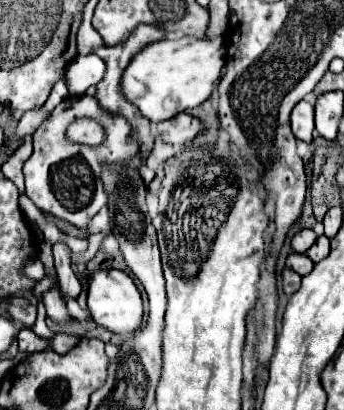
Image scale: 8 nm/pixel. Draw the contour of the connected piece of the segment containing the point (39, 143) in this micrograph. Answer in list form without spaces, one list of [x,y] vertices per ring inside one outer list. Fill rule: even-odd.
[[[91,95],[67,97],[53,109],[51,117],[33,135],[33,155],[23,165],[27,197],[41,211],[61,217],[79,229],[85,229],[89,221],[99,213],[99,209],[105,207],[109,201],[109,195],[105,193],[105,185],[101,181],[101,169],[105,165],[111,165],[115,169],[125,167],[127,161],[138,151],[137,144],[132,145],[131,141],[135,139],[131,135],[131,125],[125,117],[101,109],[99,101]],[[77,117],[93,117],[101,121],[107,131],[103,145],[85,147],[73,145],[65,139],[67,125]]]

